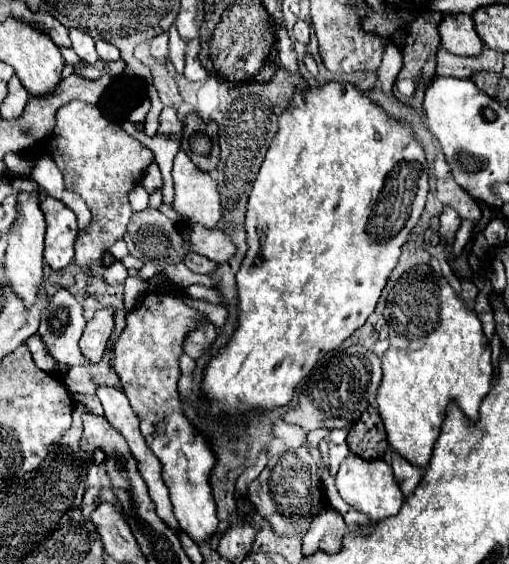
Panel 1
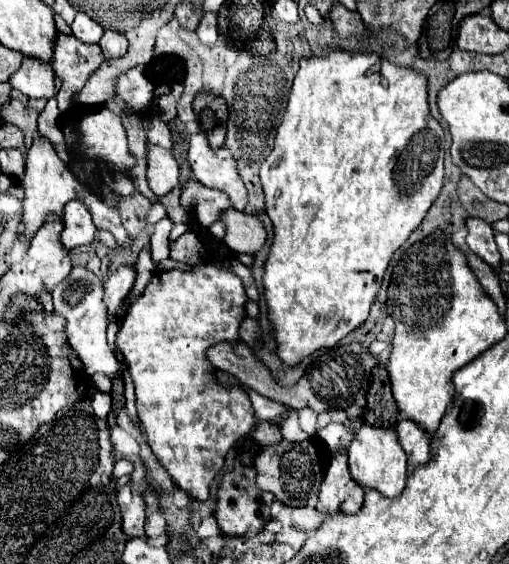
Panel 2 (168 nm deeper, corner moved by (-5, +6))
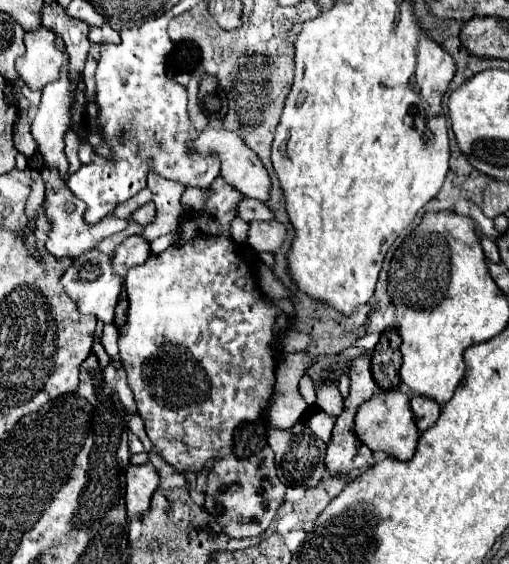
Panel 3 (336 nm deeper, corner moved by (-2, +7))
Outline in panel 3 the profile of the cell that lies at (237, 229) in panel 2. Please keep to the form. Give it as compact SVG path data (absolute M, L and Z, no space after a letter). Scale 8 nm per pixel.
M277 220L251 222L247 242L257 252L275 252L281 248L285 236L287 236L287 228Z

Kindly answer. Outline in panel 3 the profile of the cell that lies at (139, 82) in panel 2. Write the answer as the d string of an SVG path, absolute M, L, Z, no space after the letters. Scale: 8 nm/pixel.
M173 10L165 12L159 18L147 22L149 40L145 40L145 24L123 30L119 44L101 44L101 58L95 72L95 104L99 108L99 124L101 124L101 138L109 146L109 158L93 154L89 164L83 164L75 174L67 178L69 190L87 204L85 220L89 224L99 222L103 216L113 214L117 204L133 198L139 190L147 186L147 174L155 172L167 180L181 182L183 186L207 188L219 176L219 158L217 154L201 156L195 152L193 144L199 136L193 122L187 114L187 88L167 76L165 64L167 56L173 50L173 42L167 34L167 24L173 18Z

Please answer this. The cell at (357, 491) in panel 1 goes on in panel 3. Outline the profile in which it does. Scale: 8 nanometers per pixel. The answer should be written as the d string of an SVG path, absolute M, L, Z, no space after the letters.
M399 388L375 392L367 402L359 406L355 416L355 432L361 442L365 442L371 450L383 450L385 454L391 454L401 460L413 458L419 442L419 430L409 404L409 396Z

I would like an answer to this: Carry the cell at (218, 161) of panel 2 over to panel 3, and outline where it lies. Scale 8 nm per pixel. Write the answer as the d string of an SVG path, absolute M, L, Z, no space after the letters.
M207 126L199 134L199 138L195 142L195 150L199 154L213 154L213 152L217 152L217 156L221 158L221 176L231 186L235 186L237 190L241 190L247 198L257 198L261 202L269 200L271 178L267 174L267 168L263 166L263 162L259 160L259 156L253 150L249 150L249 146L245 144L245 140L239 134L229 132L229 130L215 130L213 126Z

